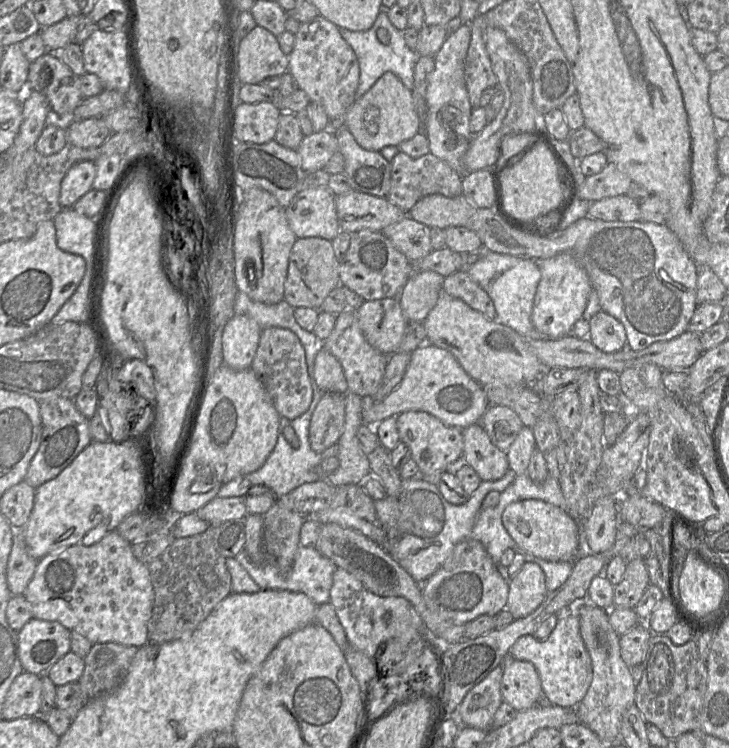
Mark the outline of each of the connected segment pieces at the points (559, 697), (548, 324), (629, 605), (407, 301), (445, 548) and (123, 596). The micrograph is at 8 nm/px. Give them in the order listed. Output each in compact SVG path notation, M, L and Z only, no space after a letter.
M576 608L558 615L558 622L547 639L539 641L533 635L523 635L510 648L509 657L535 666L543 694L553 705L574 709L585 697L593 680L592 661L580 634Z
M560 253L535 262L541 278L533 301L531 321L546 339L559 339L569 335L574 324L582 317L593 287L585 270L569 253Z
M636 558L627 562L621 582L614 586L612 608L634 609L650 584L650 576L645 559Z
M416 271L400 290L400 307L408 322L423 321L437 303L445 277Z
M510 468L497 480L482 481L476 490L461 505L449 503L435 484L421 477L402 479L397 497L387 496L374 500L376 514L386 531L385 550L418 583L426 581L445 562L455 545L464 539L480 541L493 562L499 564L503 552L512 548L518 551L516 543L502 523L502 504L491 508L482 507L486 494L495 490L504 491L517 475Z
M116 530L92 545L71 545L59 553L50 553L39 559L24 597L32 606L33 618L59 622L70 631L82 634L92 644L115 642L141 647L149 643L148 622L154 603L149 569L134 556L132 544Z

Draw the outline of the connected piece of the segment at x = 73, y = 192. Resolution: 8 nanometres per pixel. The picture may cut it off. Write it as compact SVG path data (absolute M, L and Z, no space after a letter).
M84 160L71 166L61 182L60 205L63 208L71 208L78 199L93 188L95 176L94 161Z

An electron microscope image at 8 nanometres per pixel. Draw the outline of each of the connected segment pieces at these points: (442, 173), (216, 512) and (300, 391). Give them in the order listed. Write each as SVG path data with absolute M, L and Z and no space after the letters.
M398 152L391 164L391 184L386 199L403 212L411 208L423 197L440 194L449 198L462 195L462 174L453 170L446 162L428 153L420 158L411 158Z
M215 497L196 511L210 525L219 526L229 520L243 520L248 515L246 497Z
M279 327L263 329L250 368L263 383L280 416L295 419L307 411L312 401L313 390L305 351L294 332Z

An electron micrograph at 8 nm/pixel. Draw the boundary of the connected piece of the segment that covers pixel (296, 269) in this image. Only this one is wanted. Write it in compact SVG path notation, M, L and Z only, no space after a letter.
M320 237L297 238L289 256L288 271L284 284L284 299L293 308L307 307L320 310L328 294L340 285L339 262L332 240Z

